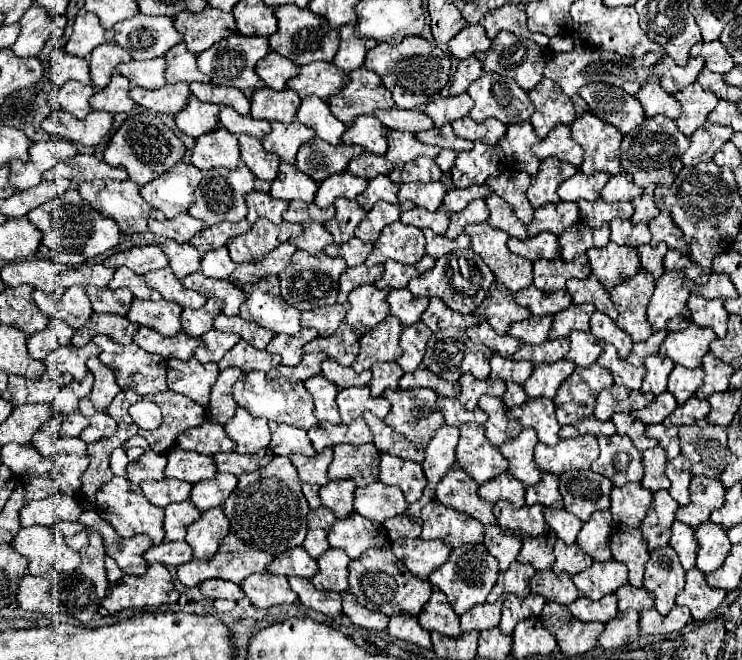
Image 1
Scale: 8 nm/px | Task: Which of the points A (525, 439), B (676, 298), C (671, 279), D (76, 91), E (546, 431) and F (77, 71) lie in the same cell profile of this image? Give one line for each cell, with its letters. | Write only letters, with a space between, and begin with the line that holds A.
A
B C
D
E
F

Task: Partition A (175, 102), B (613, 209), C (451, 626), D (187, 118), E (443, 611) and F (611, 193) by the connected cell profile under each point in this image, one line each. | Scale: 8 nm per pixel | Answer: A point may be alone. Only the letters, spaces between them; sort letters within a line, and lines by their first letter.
A
B
C E
D
F

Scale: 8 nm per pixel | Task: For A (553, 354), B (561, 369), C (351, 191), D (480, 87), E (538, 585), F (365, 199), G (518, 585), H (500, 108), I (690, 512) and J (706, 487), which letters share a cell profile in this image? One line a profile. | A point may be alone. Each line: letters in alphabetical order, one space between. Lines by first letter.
A
B
C
D H
E
F
G
I J

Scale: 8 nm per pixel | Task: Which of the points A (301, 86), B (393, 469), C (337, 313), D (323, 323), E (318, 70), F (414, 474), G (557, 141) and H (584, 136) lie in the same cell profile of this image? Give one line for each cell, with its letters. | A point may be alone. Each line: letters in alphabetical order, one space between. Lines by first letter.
A E
B F
C D
G
H

